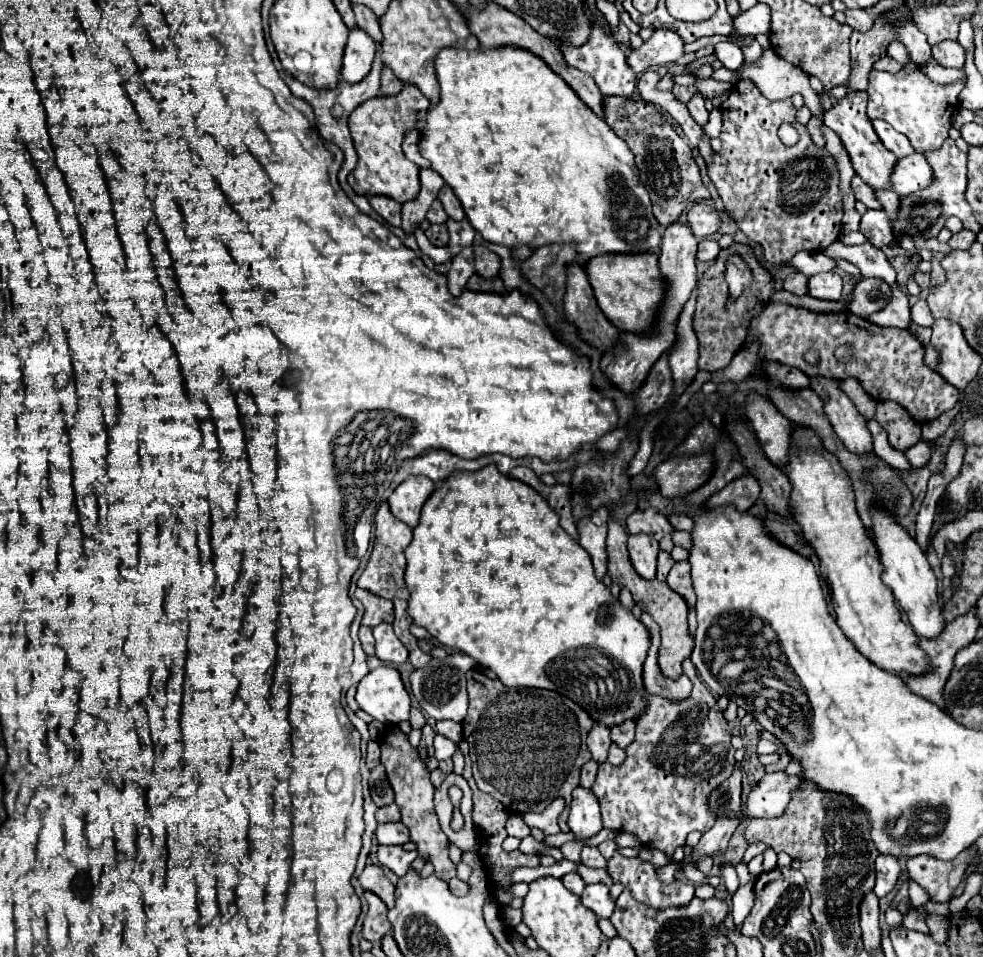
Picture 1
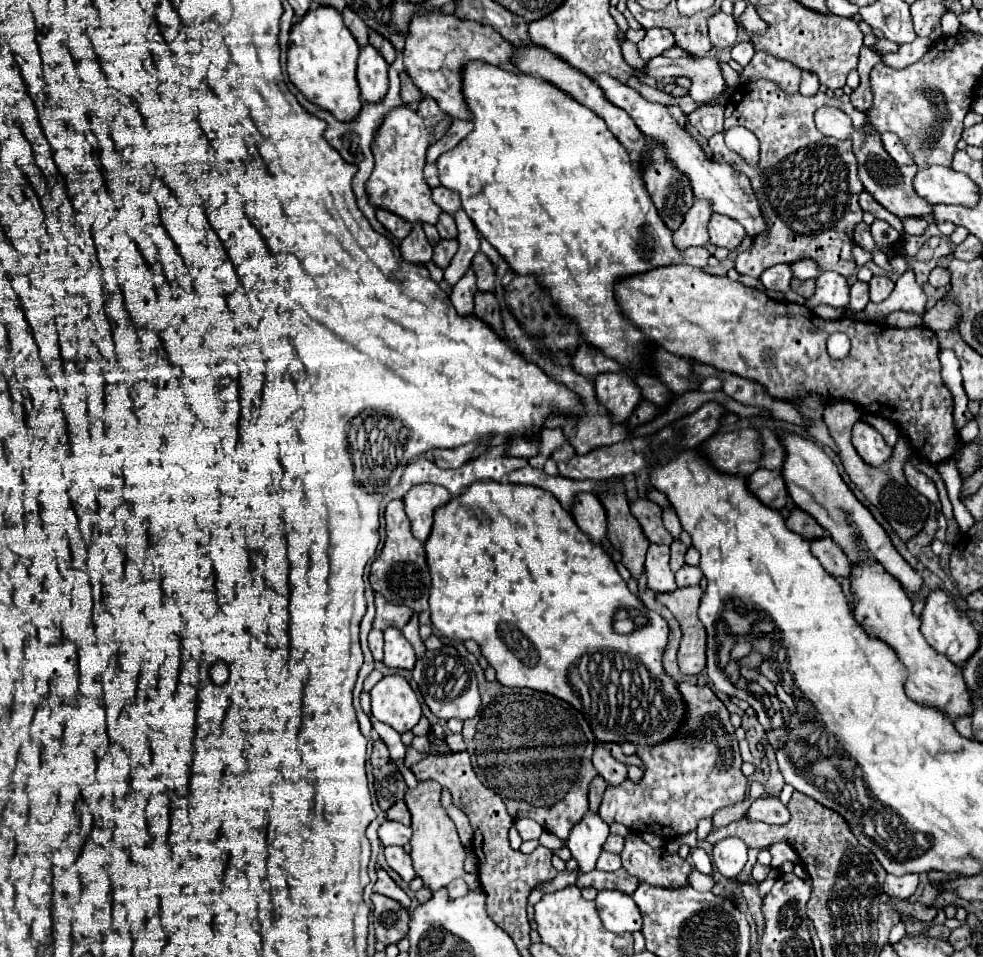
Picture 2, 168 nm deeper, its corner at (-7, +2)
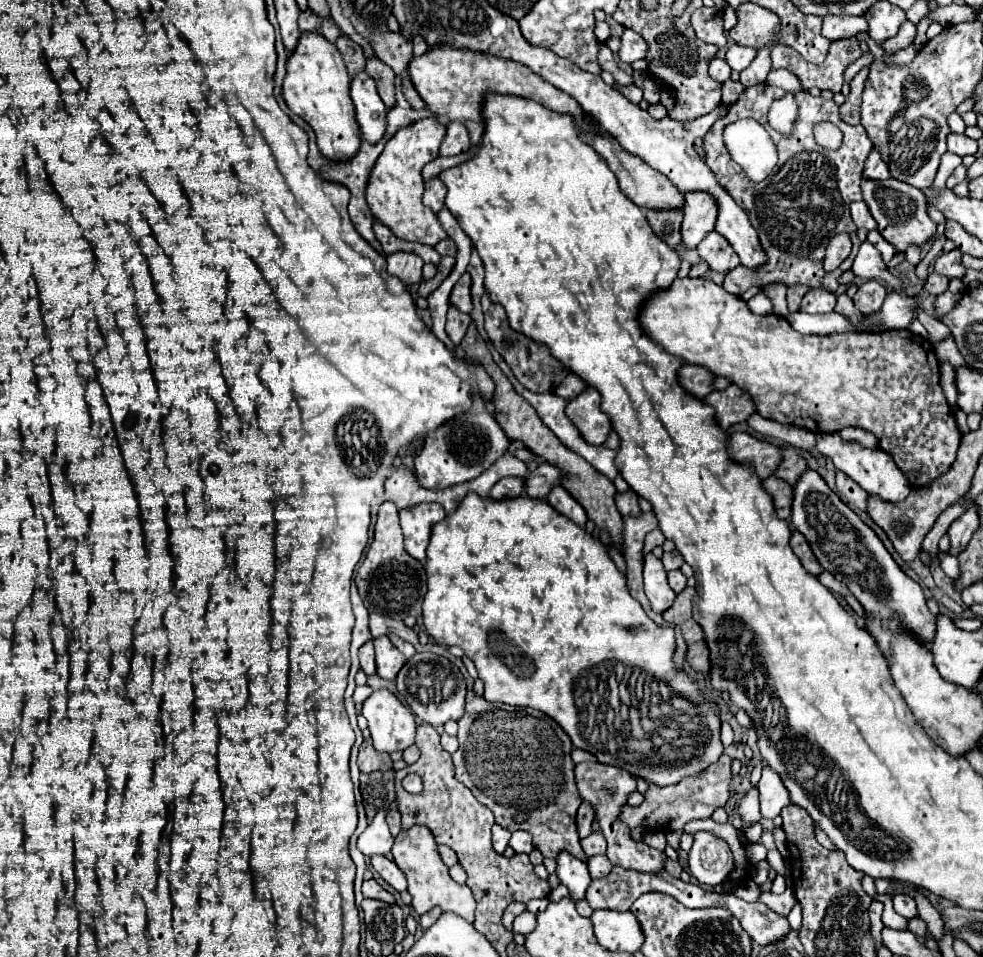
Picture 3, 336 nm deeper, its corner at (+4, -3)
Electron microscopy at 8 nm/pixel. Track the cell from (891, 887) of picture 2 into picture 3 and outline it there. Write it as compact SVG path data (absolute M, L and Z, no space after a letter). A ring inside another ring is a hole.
M895 895L895 897L893 897L893 907L895 907L895 911L897 911L901 917L905 917L905 919L919 917L917 907L915 907L915 899L909 897L909 895Z

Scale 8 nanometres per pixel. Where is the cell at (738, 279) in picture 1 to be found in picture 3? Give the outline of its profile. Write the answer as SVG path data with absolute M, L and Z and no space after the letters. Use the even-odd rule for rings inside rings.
M675 279L667 291L655 293L643 307L639 321L645 333L671 355L691 365L703 365L715 375L727 377L743 387L765 419L803 427L811 433L837 433L845 427L861 427L873 433L879 449L893 455L897 467L909 479L911 487L929 487L933 479L947 473L953 465L961 441L955 415L939 385L939 361L933 345L907 329L867 333L831 333L801 335L779 315L753 315L747 303L729 295L723 287L707 279Z

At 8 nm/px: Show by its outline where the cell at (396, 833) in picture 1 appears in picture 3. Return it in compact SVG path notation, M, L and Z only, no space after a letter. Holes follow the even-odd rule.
M377 813L375 819L369 823L369 827L359 835L357 847L365 857L371 855L387 855L393 847L393 837L389 833L389 827L385 823L385 813Z

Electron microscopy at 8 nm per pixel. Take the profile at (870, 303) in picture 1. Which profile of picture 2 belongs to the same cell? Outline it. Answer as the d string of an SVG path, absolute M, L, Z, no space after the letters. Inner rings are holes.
M874 276L870 280L870 302L882 302L894 290L894 282L888 276Z

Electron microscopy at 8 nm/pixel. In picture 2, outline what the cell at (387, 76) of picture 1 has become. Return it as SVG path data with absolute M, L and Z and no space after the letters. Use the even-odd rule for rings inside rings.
M406 72L400 74L400 82L402 82L402 86L400 86L400 98L402 98L402 102L410 104L410 102L418 102L422 98L422 92L412 84L412 80L408 78Z

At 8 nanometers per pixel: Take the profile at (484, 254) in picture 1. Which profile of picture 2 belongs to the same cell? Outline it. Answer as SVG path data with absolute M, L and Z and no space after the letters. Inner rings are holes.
M478 252L472 260L472 268L476 272L476 278L478 278L478 290L482 292L488 292L488 290L494 290L494 282L496 282L496 270L494 270L494 264L490 262L490 258L482 252Z

